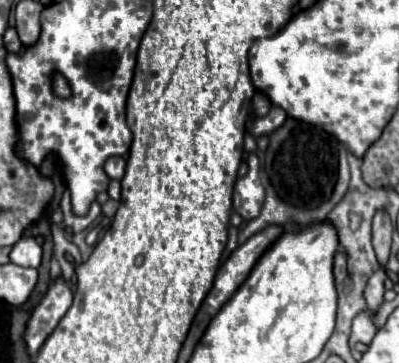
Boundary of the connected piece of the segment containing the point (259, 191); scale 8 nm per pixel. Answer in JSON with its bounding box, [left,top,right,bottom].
[233,154,265,221]

